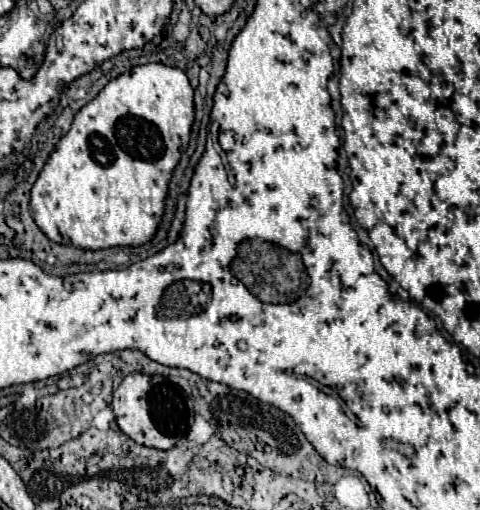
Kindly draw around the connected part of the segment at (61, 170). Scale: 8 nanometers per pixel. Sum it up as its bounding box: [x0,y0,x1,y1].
[30,64,194,250]

